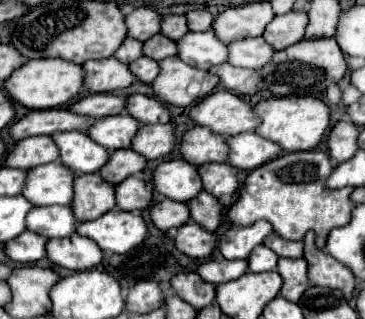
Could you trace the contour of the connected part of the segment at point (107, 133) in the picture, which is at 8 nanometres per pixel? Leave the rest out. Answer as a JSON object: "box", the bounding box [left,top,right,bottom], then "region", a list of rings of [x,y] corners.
{"box":[87,114,141,150],"region":[[[117,114],[97,120],[87,134],[107,150],[119,150],[131,148],[133,136],[137,136],[137,128],[141,128],[141,124],[133,120],[129,114]]]}

